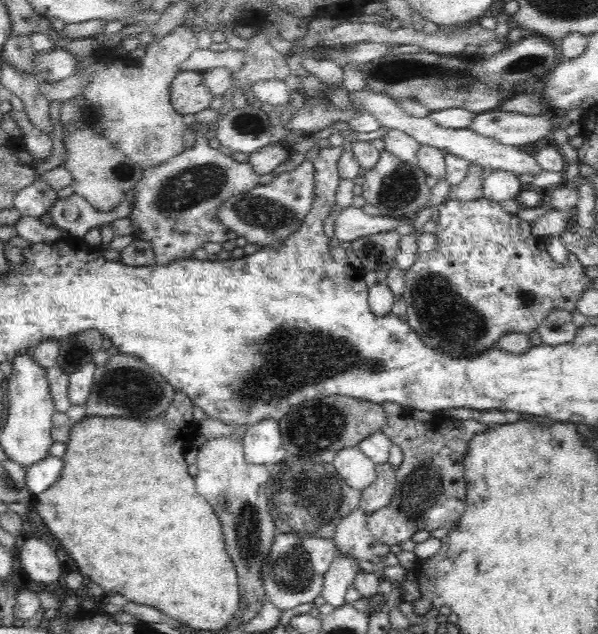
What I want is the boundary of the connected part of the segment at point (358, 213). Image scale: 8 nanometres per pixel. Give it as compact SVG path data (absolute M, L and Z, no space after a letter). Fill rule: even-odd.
M358 207L342 209L336 218L333 235L340 242L354 241L355 239L395 230L398 225L411 223L413 219L406 216L392 218L390 216L370 216Z

